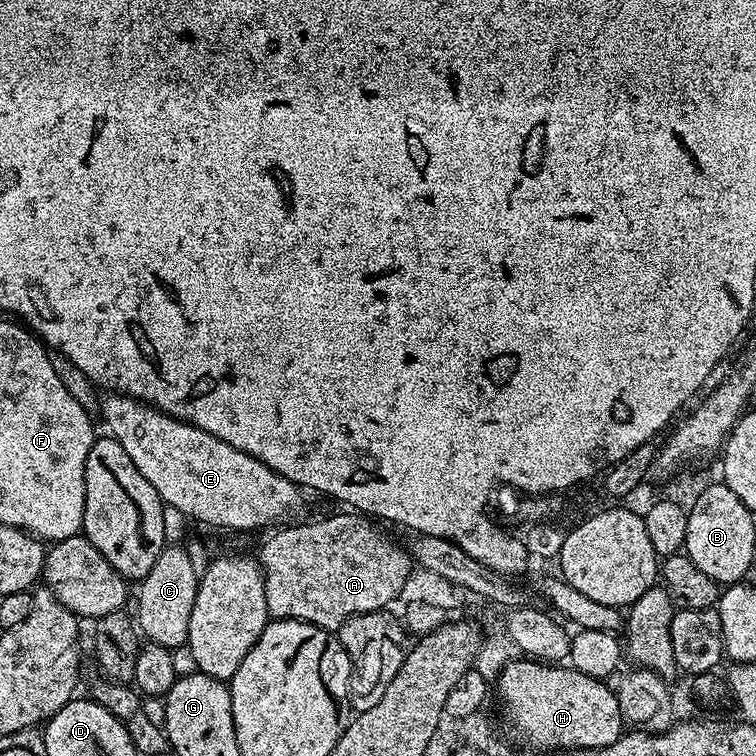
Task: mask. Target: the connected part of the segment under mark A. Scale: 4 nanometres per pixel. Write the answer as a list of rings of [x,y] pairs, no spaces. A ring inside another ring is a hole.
[[[344,510],[341,516],[328,516],[313,524],[296,524],[293,528],[281,527],[276,530],[281,532],[273,531],[273,536],[261,546],[258,553],[260,569],[264,571],[269,617],[301,620],[319,628],[339,630],[351,616],[387,609],[388,603],[401,595],[403,584],[414,571],[414,561],[408,555],[407,547],[400,545],[399,548],[375,526],[377,527],[369,517]]]

